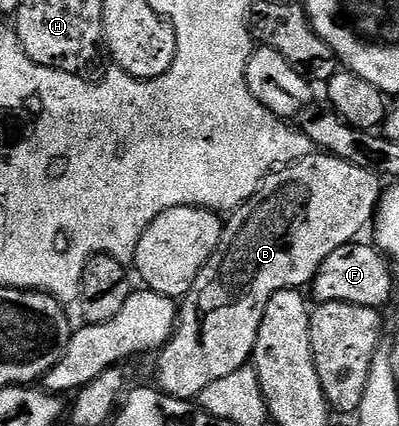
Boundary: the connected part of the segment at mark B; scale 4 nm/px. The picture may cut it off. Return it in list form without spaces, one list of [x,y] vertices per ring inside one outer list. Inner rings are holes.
[[[326,154],[306,156],[295,164],[284,167],[282,170],[276,170],[270,176],[266,176],[258,190],[241,207],[235,209],[226,217],[221,242],[217,246],[217,250],[213,250],[213,254],[209,258],[209,262],[205,262],[201,274],[197,274],[197,282],[193,282],[193,286],[188,290],[185,299],[178,305],[175,333],[157,352],[159,361],[155,364],[155,376],[159,379],[157,381],[158,387],[166,392],[168,396],[178,400],[194,401],[205,390],[205,386],[233,374],[233,370],[248,367],[249,361],[255,355],[257,330],[261,326],[261,318],[265,318],[265,306],[269,302],[269,298],[273,298],[273,294],[277,294],[281,290],[289,290],[290,288],[306,289],[311,281],[315,279],[317,270],[321,270],[321,262],[325,262],[325,258],[329,258],[329,254],[333,254],[333,250],[341,250],[341,246],[358,241],[362,237],[359,235],[362,234],[363,227],[366,224],[368,227],[374,221],[375,210],[379,207],[379,197],[381,195],[379,184],[381,184],[380,177],[376,176],[374,172],[361,170],[361,166],[353,166],[353,162],[345,162],[341,158]]]

